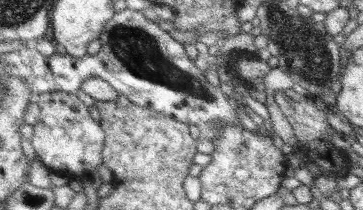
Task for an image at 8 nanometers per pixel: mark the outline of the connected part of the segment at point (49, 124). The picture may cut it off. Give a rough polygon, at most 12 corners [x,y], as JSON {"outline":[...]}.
{"outline":[[77,94],[38,96],[30,140],[51,172],[86,177],[105,132]]}

